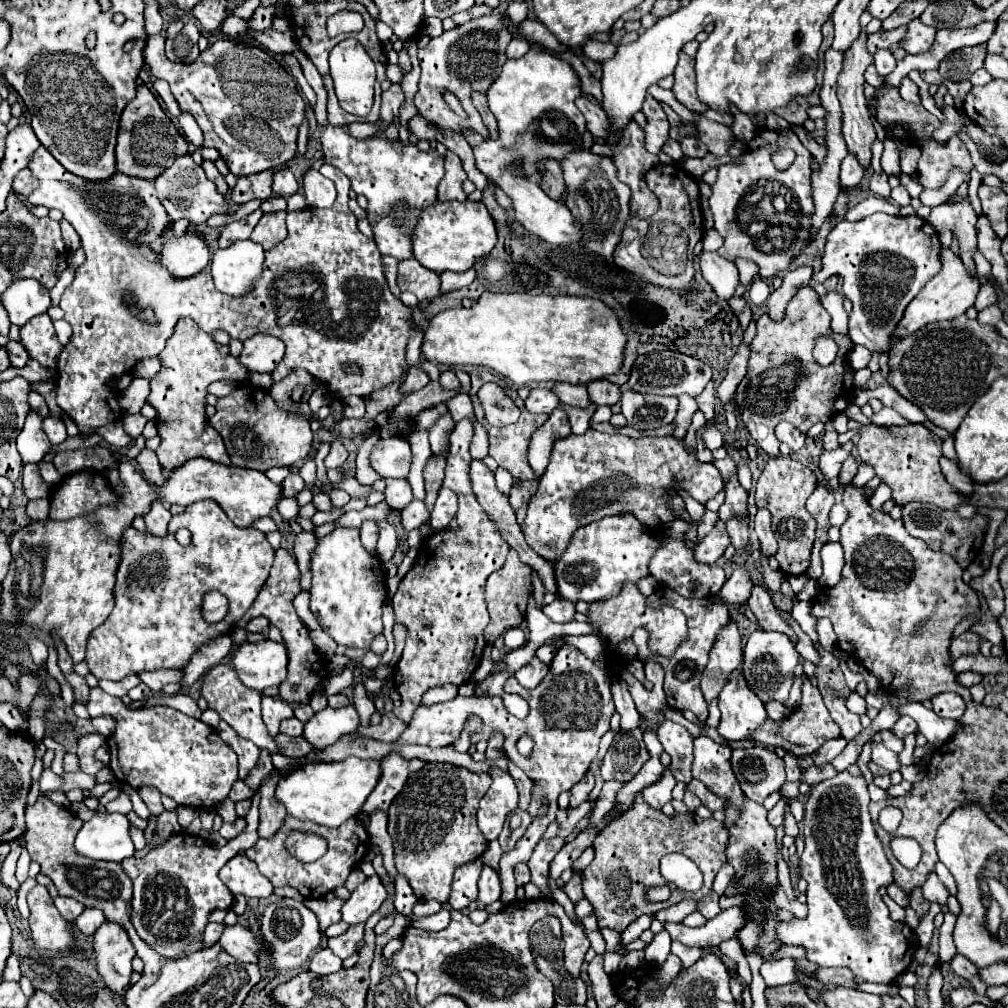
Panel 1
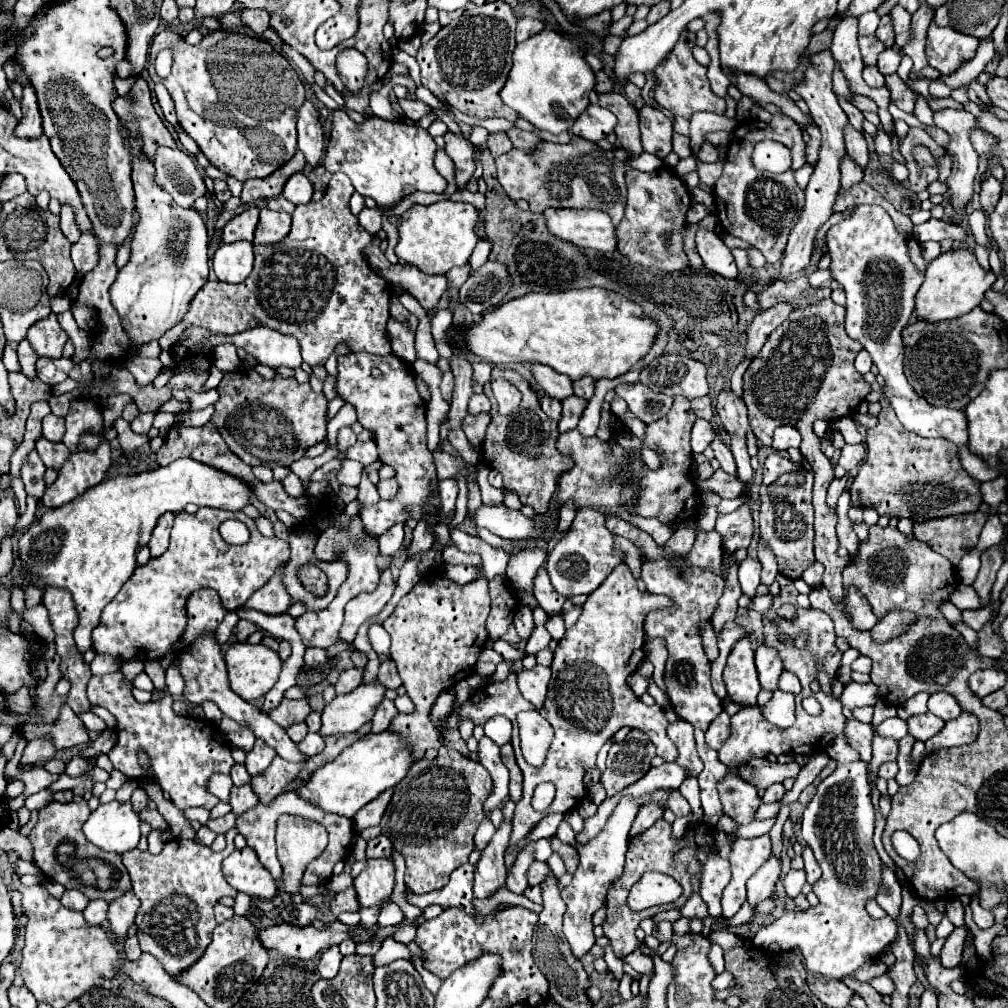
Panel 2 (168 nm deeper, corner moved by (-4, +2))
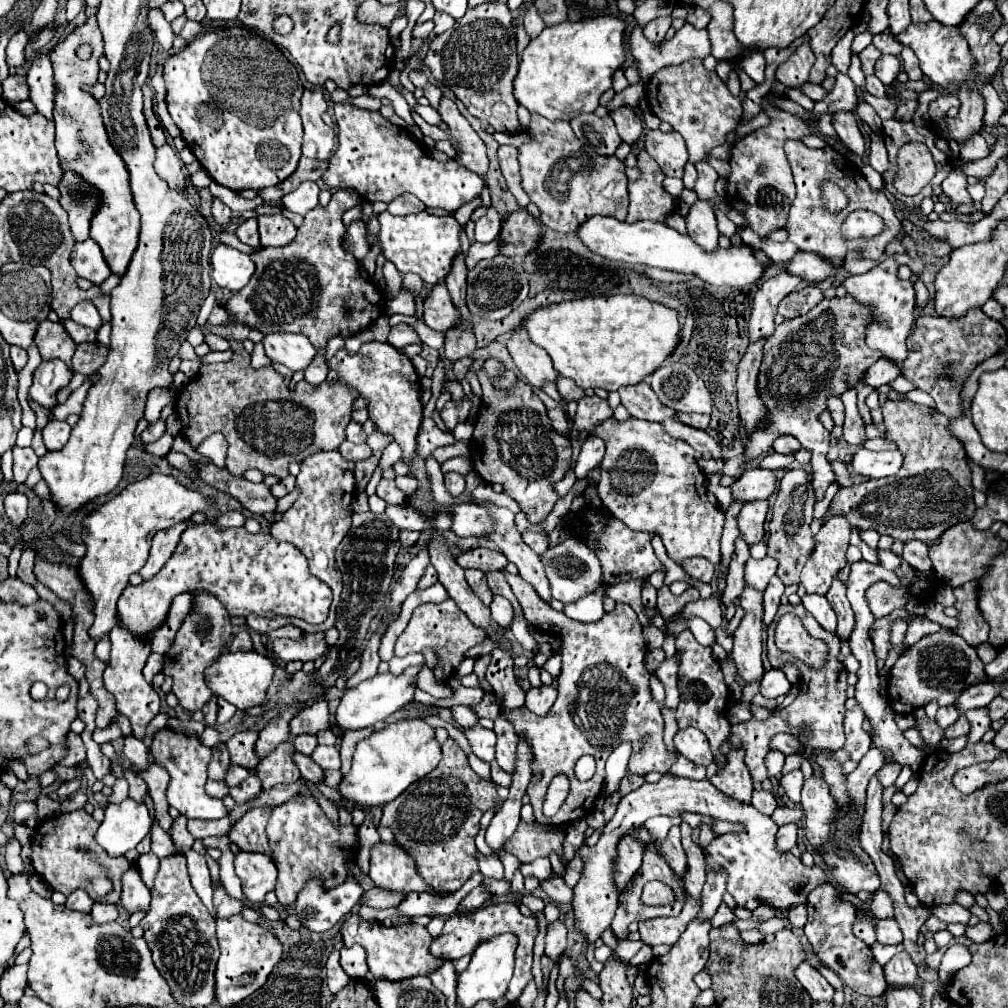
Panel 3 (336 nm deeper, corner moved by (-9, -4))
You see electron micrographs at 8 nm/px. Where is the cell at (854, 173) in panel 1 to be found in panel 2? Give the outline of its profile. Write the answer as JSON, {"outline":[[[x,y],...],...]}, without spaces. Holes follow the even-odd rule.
{"outline":[[[851,124],[845,126],[845,150],[847,154],[861,166],[865,168],[869,162],[869,152],[867,152],[867,142],[861,132],[857,132]]]}

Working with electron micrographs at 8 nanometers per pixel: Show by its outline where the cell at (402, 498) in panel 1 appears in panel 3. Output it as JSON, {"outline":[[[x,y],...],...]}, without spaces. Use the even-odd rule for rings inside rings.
{"outline":[[[380,480],[376,494],[386,502],[386,504],[402,504],[406,500],[406,494],[394,484],[394,480]]]}

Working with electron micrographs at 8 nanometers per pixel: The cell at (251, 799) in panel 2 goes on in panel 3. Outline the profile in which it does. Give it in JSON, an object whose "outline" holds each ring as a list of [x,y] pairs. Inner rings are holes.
{"outline":[[[248,776],[240,786],[230,788],[230,796],[234,798],[234,802],[236,802],[238,806],[242,806],[242,804],[246,804],[246,802],[252,802],[260,792],[262,792],[260,780],[258,780],[256,776]]]}

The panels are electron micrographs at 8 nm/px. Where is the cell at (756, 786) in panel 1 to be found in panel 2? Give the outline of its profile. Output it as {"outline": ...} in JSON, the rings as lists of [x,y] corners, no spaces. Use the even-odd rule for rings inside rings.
{"outline":[[[751,760],[745,770],[739,770],[739,776],[753,784],[759,790],[765,790],[767,786],[775,782],[783,782],[785,778],[797,778],[799,774],[799,764],[789,762],[789,764],[779,764],[779,762],[769,762],[769,760]]]}

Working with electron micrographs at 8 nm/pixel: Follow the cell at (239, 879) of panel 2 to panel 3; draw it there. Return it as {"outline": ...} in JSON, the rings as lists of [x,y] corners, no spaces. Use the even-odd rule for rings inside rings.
{"outline":[[[238,852],[234,858],[236,876],[242,880],[242,892],[252,904],[262,904],[264,896],[274,890],[276,866],[258,852]]]}

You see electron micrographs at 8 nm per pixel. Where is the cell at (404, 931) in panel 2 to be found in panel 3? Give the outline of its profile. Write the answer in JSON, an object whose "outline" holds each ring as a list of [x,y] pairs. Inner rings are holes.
{"outline":[[[352,914],[348,920],[344,920],[344,924],[340,928],[340,936],[342,936],[344,946],[360,944],[366,950],[368,966],[372,966],[372,974],[376,978],[402,980],[402,978],[410,978],[410,976],[426,976],[432,970],[442,966],[442,960],[434,958],[428,950],[430,940],[432,940],[428,930],[424,926],[418,926],[412,922],[394,926],[394,928],[386,928],[380,922],[360,920],[356,914]]]}

